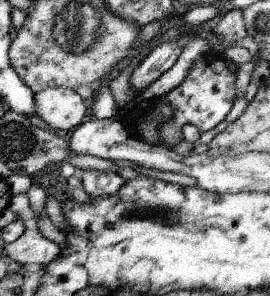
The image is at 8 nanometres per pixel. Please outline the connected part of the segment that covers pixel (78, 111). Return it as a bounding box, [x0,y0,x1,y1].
[33,87,87,134]

